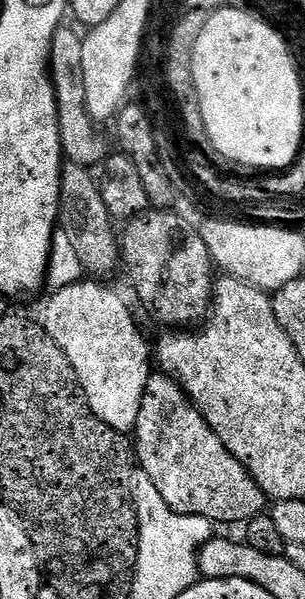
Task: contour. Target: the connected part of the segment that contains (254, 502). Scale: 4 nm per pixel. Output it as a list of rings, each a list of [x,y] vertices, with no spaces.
[[[152,374],[145,385],[145,397],[141,397],[141,413],[137,413],[137,425],[133,432],[133,455],[138,466],[147,474],[149,481],[157,485],[157,493],[165,497],[165,505],[178,515],[205,517],[212,524],[239,523],[245,525],[250,519],[264,514],[265,496],[253,477],[225,449],[221,437],[205,421],[205,417],[193,406],[183,388],[169,375]]]

